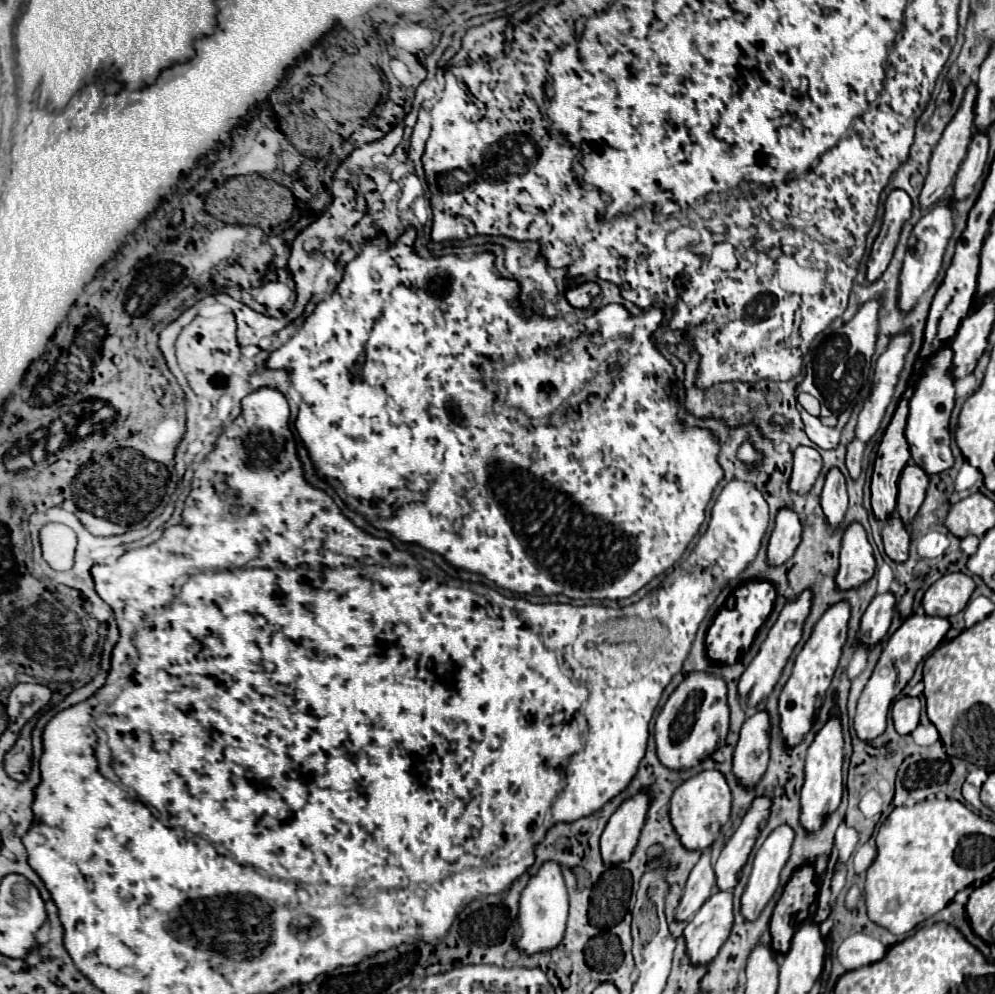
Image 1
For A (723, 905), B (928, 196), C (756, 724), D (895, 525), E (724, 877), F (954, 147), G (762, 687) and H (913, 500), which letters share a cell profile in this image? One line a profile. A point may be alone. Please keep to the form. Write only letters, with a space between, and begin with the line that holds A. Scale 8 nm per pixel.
A
B F
C
D
E
G
H

